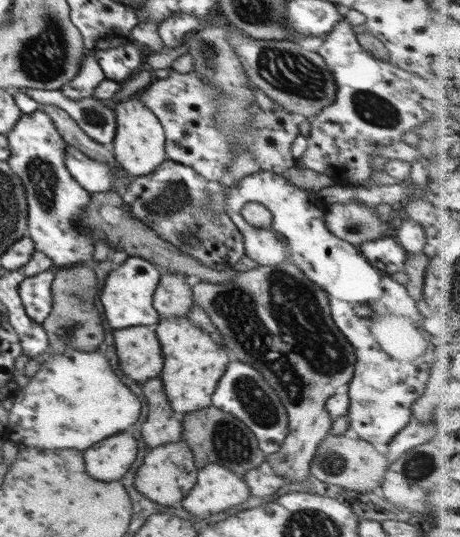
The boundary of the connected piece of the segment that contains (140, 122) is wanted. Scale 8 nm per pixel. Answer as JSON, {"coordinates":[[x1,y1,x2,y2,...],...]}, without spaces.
{"coordinates":[[129,99,112,104,117,131,112,144,118,165,132,178,150,174,168,159,165,149,165,132,158,117,141,101]]}

